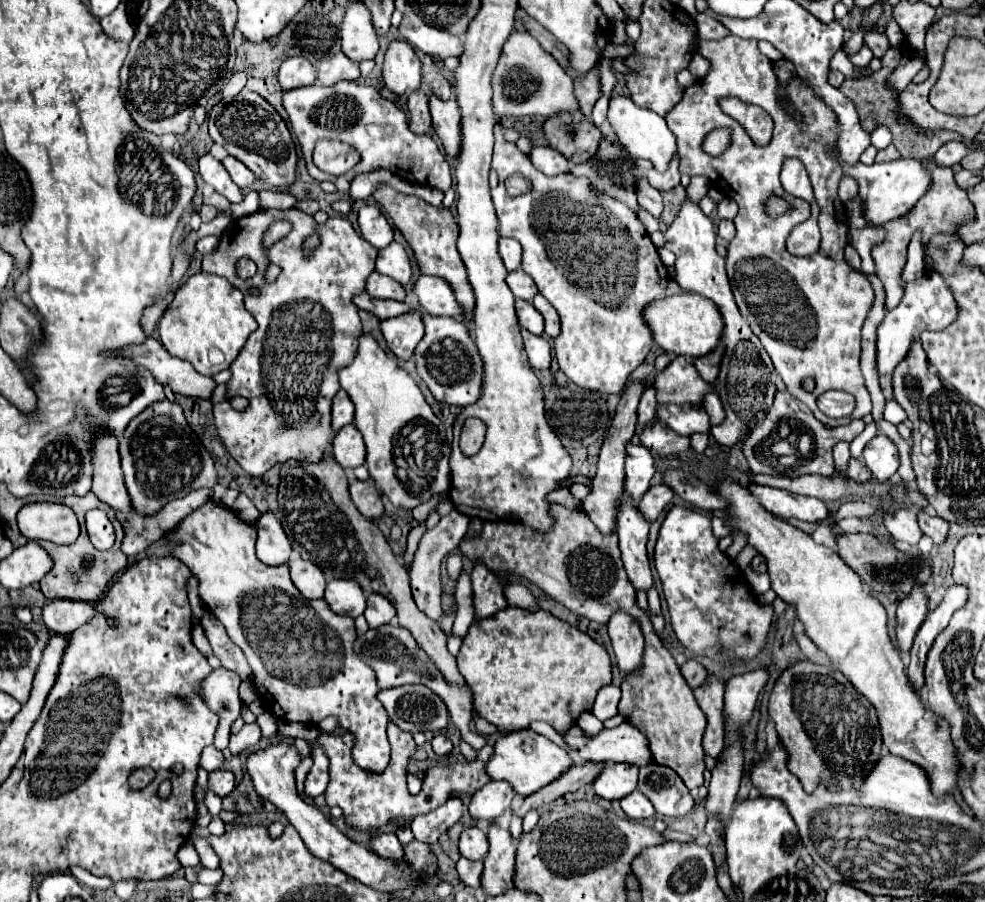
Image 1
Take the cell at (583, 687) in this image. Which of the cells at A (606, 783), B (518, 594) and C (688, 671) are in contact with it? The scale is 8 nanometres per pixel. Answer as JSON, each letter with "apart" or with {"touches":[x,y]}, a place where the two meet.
{"A":"apart","B":{"touches":[522,608]},"C":"apart"}

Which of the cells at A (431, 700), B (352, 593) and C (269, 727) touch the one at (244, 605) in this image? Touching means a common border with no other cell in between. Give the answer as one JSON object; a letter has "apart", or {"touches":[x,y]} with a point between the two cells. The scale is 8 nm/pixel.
{"A":{"touches":[382,705]},"B":{"touches":[334,612]},"C":{"touches":[272,714]}}

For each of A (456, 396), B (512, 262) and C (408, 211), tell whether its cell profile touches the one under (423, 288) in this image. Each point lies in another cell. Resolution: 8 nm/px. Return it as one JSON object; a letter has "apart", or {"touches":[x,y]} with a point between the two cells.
{"A":{"touches":[443,315]},"B":"apart","C":{"touches":[452,289]}}

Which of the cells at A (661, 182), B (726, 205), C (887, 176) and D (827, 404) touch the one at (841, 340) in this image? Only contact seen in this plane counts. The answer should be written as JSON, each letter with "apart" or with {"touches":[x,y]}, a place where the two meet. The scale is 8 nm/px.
{"A":{"touches":[677,165]},"B":{"touches":[736,204]},"C":{"touches":[839,163]},"D":{"touches":[837,390]}}

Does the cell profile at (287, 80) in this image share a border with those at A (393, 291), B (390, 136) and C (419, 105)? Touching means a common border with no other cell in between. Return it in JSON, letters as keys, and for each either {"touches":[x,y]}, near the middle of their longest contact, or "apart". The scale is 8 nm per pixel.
{"A":"apart","B":{"touches":[300,87]},"C":"apart"}

